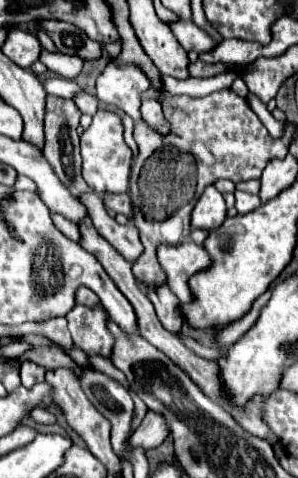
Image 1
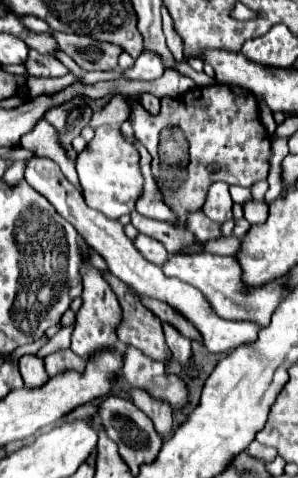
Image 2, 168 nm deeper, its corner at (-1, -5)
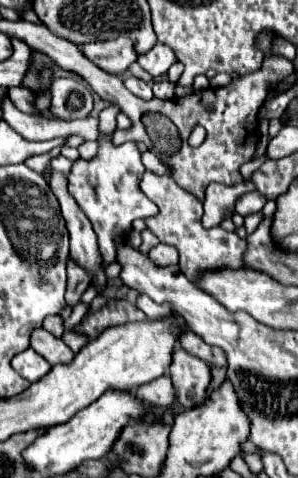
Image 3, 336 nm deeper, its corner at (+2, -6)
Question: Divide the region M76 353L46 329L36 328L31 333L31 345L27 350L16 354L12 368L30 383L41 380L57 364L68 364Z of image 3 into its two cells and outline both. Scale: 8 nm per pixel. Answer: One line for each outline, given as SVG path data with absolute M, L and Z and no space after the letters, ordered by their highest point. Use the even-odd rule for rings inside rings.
M42 327L31 333L30 348L45 358L52 367L57 364L68 364L76 356L62 338L54 336Z
M27 348L12 359L12 368L30 383L41 380L51 370L45 358L37 354L33 348Z

